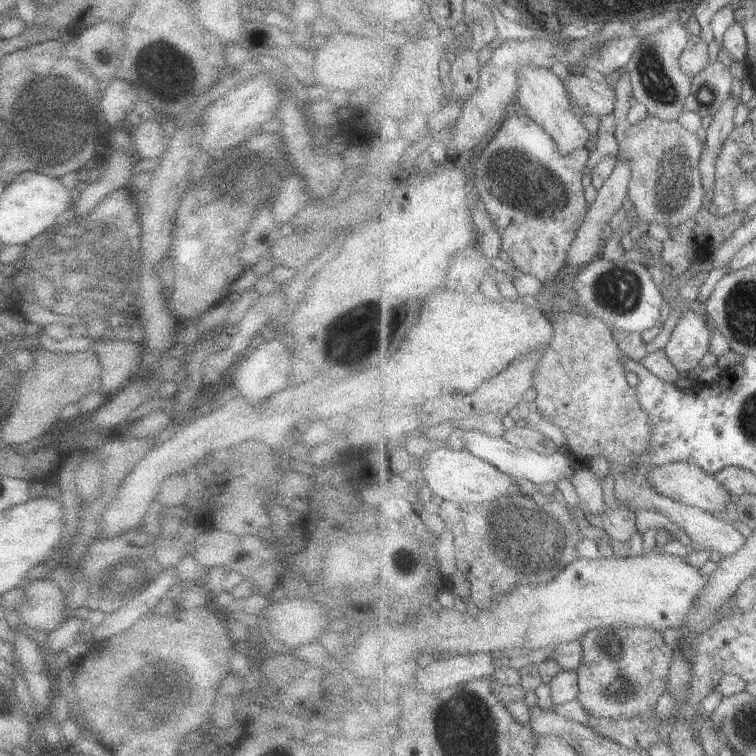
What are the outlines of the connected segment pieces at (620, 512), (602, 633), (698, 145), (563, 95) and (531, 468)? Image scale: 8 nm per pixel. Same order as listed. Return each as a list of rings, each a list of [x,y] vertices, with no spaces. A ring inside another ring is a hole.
[[[626,507],[608,508],[601,516],[601,523],[598,524],[614,540],[628,542],[638,532],[636,513],[636,511]]]
[[[650,627],[598,628],[583,635],[582,664],[577,668],[580,692],[577,696],[589,715],[624,719],[644,716],[658,710],[670,684],[675,649],[664,640],[664,631]]]
[[[651,114],[638,124],[632,124],[628,119],[620,120],[617,126],[617,137],[621,146],[616,156],[617,159],[620,158],[622,162],[626,162],[633,168],[629,198],[641,222],[656,221],[671,230],[702,210],[707,194],[701,173],[701,160],[705,152],[706,141],[700,139],[694,127],[686,126],[684,121],[665,121]]]
[[[528,66],[521,71],[521,85],[519,86],[517,96],[519,102],[538,124],[543,127],[556,139],[560,145],[560,152],[564,155],[571,155],[580,149],[589,148],[590,132],[584,125],[582,117],[574,112],[574,103],[568,92],[567,85],[560,80],[558,74],[552,69],[537,68]]]
[[[478,430],[468,432],[466,434],[466,442],[468,442],[468,450],[474,452],[477,457],[490,461],[493,465],[496,465],[496,468],[502,469],[518,479],[525,481],[527,478],[537,486],[552,481],[555,483],[559,480],[570,481],[569,479],[577,473],[577,470],[574,470],[572,460],[570,460],[571,456],[567,453],[560,452],[553,455],[543,455],[535,450],[519,447],[504,437],[494,438],[494,436],[488,436],[488,434],[478,432]]]

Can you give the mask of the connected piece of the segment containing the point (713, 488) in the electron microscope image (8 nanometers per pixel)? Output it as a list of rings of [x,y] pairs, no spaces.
[[[677,462],[654,467],[650,472],[650,482],[665,497],[714,514],[725,512],[728,502],[733,500],[731,492],[720,484],[716,475],[706,472],[700,465],[694,463]]]

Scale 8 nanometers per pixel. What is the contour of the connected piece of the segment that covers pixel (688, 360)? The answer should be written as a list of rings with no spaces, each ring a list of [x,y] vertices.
[[[686,311],[668,343],[668,356],[682,374],[691,374],[711,352],[713,336],[714,332],[702,313]]]

